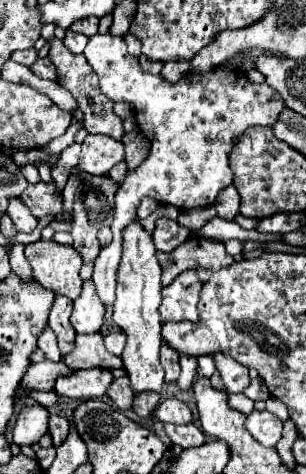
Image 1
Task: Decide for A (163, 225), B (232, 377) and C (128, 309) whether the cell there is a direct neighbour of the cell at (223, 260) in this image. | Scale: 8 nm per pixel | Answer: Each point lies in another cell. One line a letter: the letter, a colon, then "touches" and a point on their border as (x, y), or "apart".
A: touches (174, 248)
B: apart
C: touches (160, 269)

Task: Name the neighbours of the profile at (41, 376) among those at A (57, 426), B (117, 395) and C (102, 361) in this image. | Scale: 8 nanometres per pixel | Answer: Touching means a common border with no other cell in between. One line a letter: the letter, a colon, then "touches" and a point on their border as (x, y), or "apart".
A: apart
B: apart
C: touches (68, 364)

